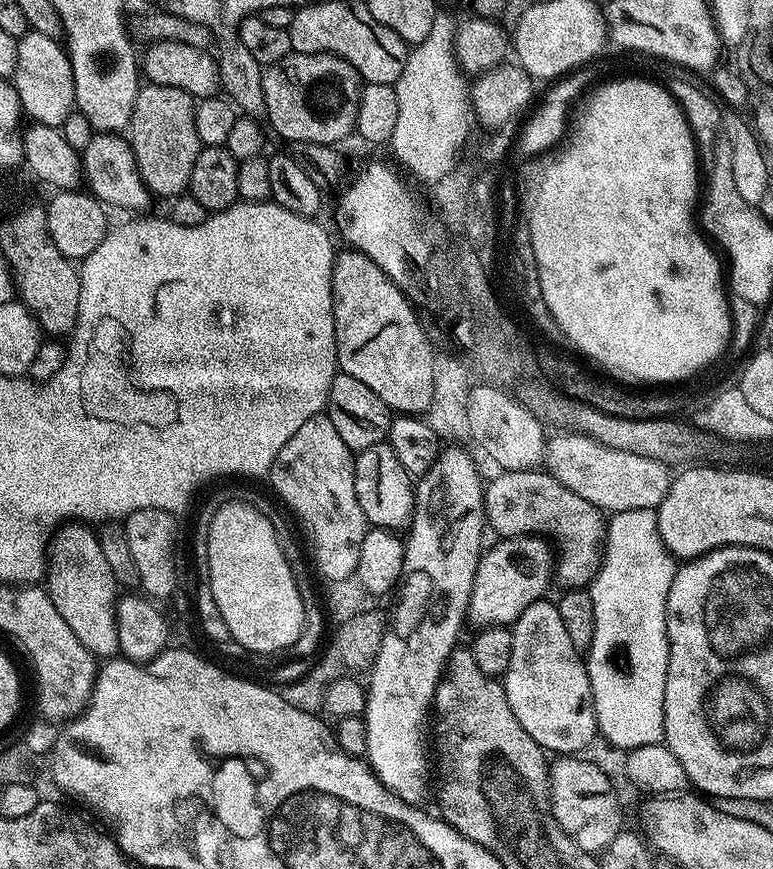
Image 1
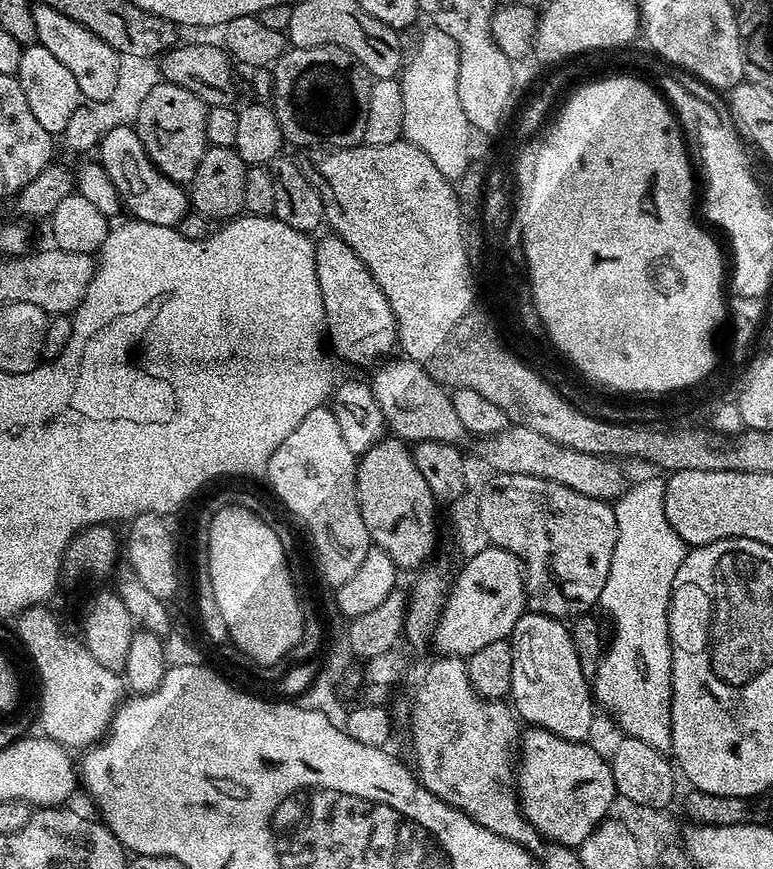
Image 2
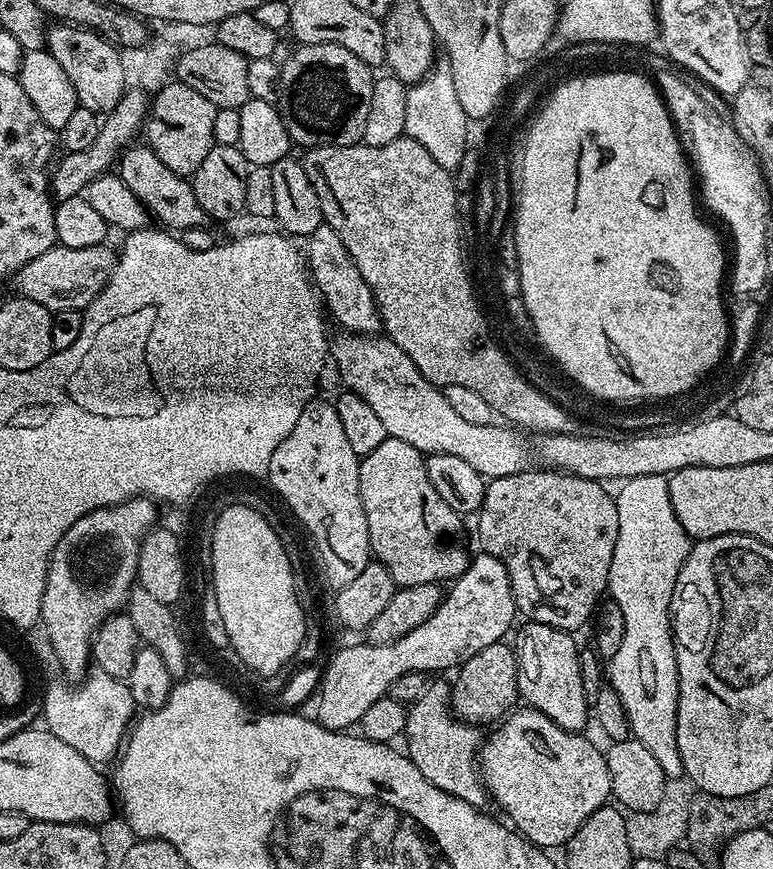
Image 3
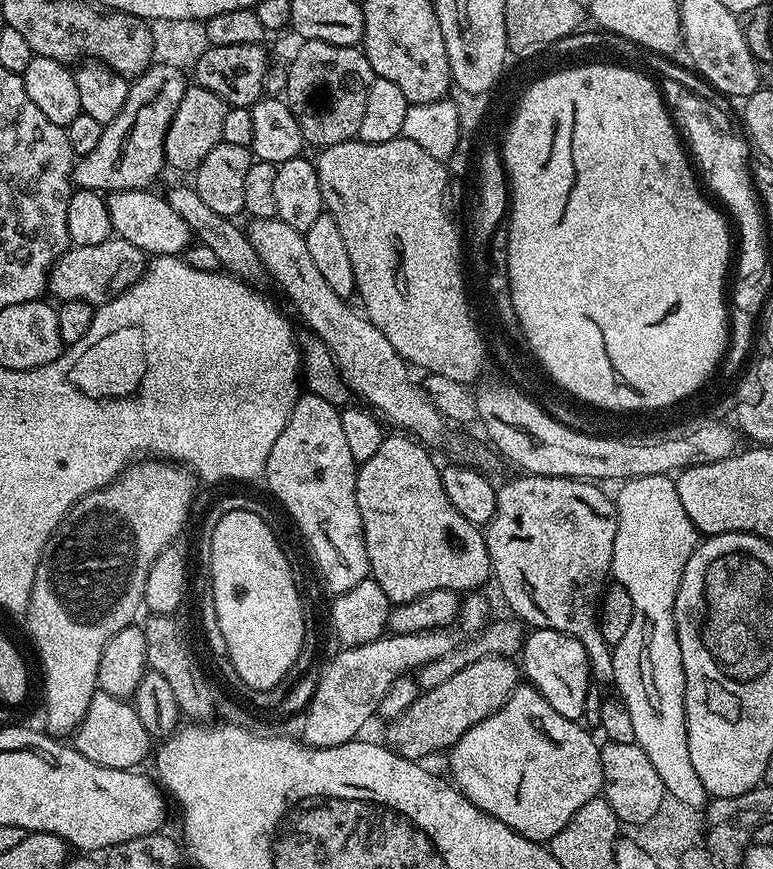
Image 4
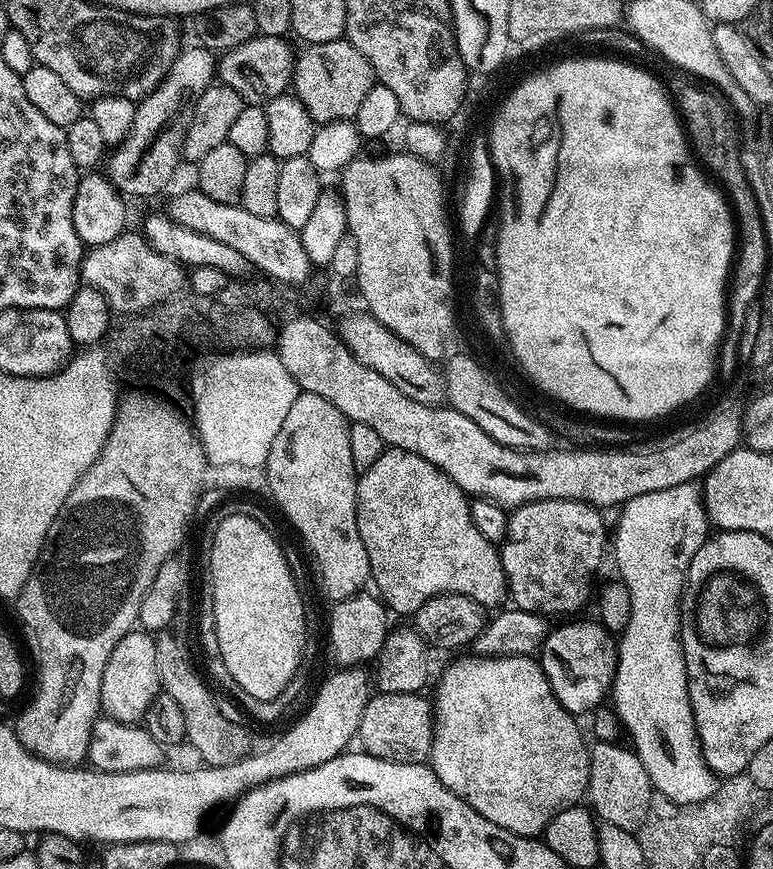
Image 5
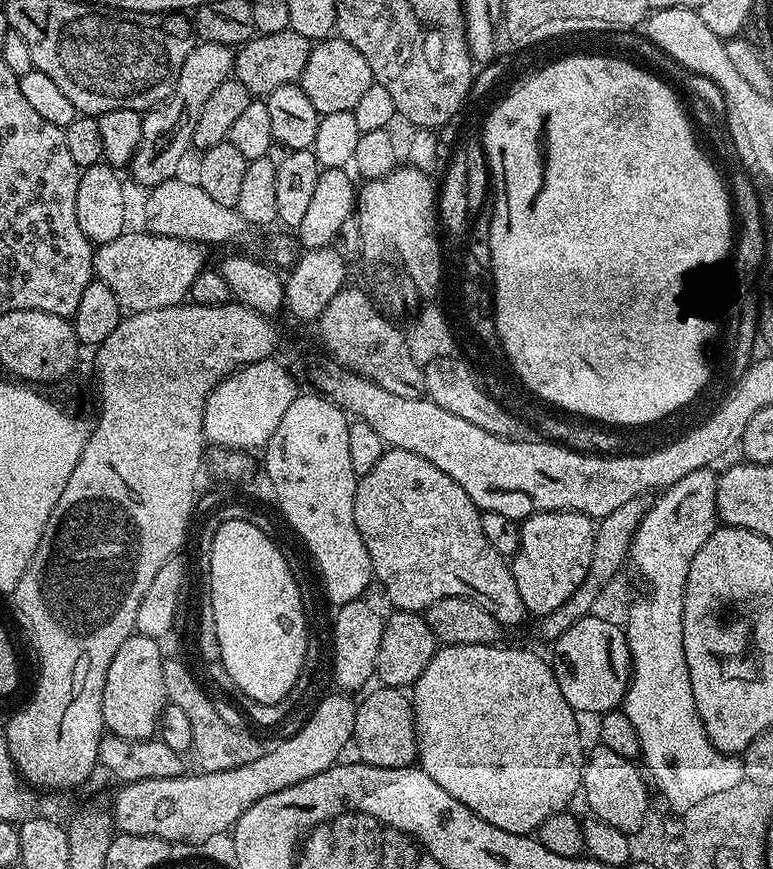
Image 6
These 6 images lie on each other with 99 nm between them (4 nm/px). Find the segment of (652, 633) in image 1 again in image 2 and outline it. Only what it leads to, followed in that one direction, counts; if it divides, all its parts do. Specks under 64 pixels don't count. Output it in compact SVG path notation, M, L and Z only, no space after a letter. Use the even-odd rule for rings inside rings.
M652 476L649 480L640 480L636 485L625 490L615 501L616 521L618 522L618 542L614 546L614 558L610 562L610 574L606 574L606 586L602 586L602 594L600 595L599 607L605 608L612 615L612 624L616 627L616 633L613 634L612 640L607 645L606 651L603 653L600 661L600 668L596 671L594 677L594 696L597 701L600 700L608 708L616 711L616 720L620 723L621 733L624 736L633 736L642 742L646 742L646 746L654 746L654 750L668 754L672 750L672 723L670 722L670 710L672 709L672 643L668 637L668 603L672 597L672 587L674 586L674 578L678 574L678 566L682 566L686 555L686 545L682 538L678 538L678 534L670 522L666 518L666 506L664 505L664 485L663 479Z

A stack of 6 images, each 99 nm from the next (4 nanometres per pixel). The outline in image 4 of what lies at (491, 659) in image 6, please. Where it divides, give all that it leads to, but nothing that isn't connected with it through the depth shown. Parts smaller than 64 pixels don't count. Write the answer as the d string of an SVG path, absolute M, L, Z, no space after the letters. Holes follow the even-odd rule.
M521 682L516 685L510 698L495 714L474 726L470 726L470 730L466 730L466 734L462 734L462 738L458 738L458 742L452 745L450 749L452 757L448 760L449 766L452 767L453 777L451 776L451 779L456 787L463 792L466 799L474 802L474 806L478 806L486 814L498 818L498 822L510 826L517 834L525 836L528 840L547 842L554 838L554 834L558 834L558 830L562 830L562 826L566 826L566 822L570 822L570 818L574 818L574 814L578 810L582 810L582 806L586 806L586 802L590 802L596 796L601 795L604 787L602 762L600 761L601 745L595 744L591 735L593 736L593 733L580 720L562 718L562 714L558 714L558 710L554 710L554 706L550 706L550 702L546 702L546 698L542 698L538 689L527 682Z

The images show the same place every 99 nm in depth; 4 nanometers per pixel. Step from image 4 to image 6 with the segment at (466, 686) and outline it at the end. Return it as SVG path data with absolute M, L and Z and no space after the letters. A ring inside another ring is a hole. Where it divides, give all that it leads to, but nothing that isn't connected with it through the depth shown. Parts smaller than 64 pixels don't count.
M376 686L376 689L356 704L352 744L359 763L379 768L410 768L417 763L416 719L412 716L412 701L407 691Z

